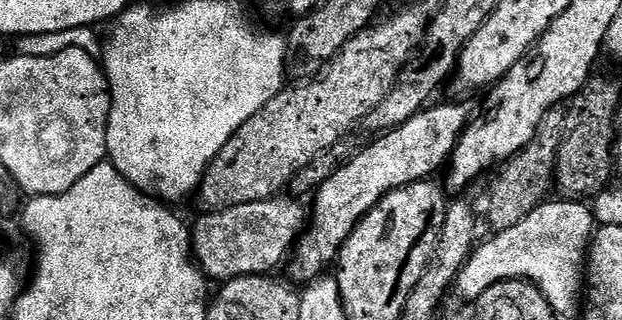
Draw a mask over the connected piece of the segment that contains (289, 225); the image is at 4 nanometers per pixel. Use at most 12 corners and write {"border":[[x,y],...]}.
{"border":[[286,197],[203,213],[192,258],[207,279],[266,276],[308,226]]}

